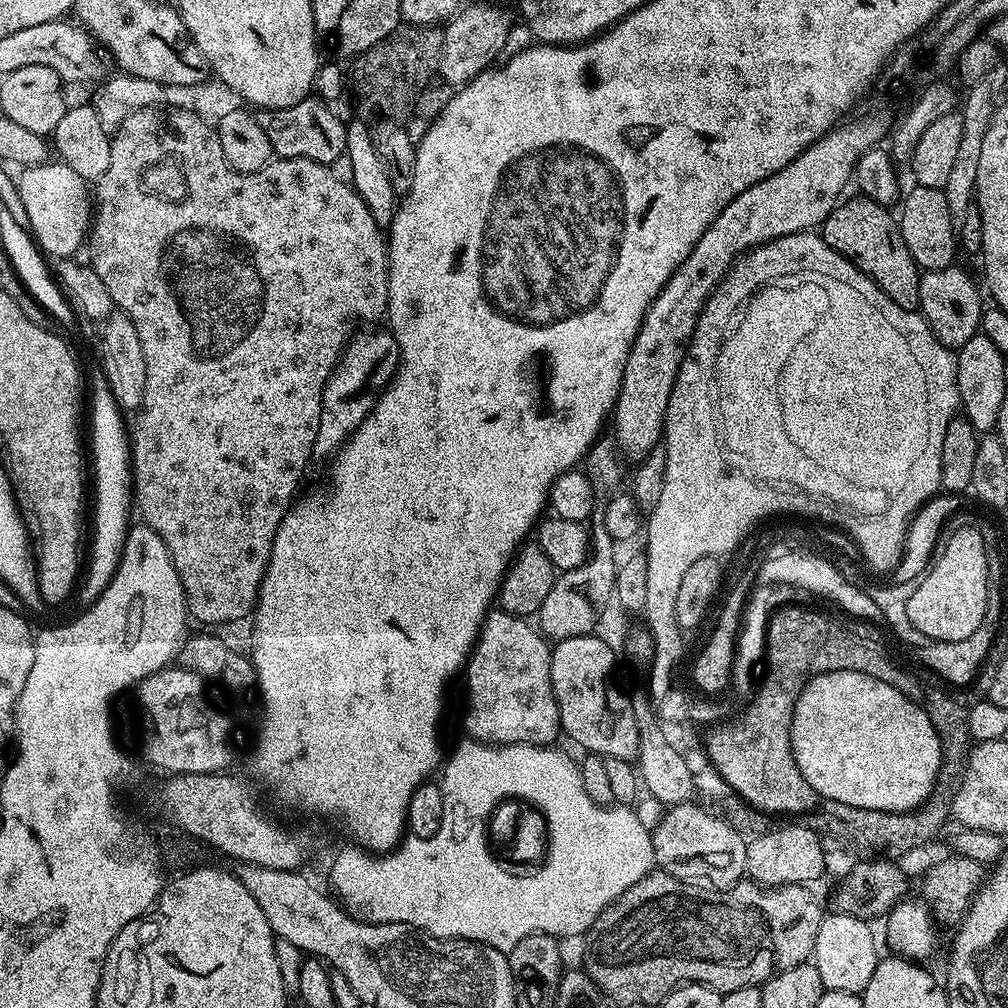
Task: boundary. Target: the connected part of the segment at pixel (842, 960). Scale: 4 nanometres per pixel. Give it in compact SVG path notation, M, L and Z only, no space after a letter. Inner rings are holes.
M839 910L833 913L833 916L832 913L825 915L824 921L818 926L812 960L818 974L822 974L825 989L863 993L876 969L876 936L872 933L872 928L868 925L871 923L867 919Z

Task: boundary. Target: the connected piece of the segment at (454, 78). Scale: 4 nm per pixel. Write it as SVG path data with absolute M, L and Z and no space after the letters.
M490 4L465 5L443 27L442 54L437 68L439 77L455 88L468 84L493 63L499 50L504 46L511 25L512 19Z

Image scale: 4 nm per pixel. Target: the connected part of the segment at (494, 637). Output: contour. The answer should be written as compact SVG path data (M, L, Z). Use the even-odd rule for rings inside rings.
M501 610L489 611L484 618L484 625L480 628L480 636L476 640L476 645L472 647L472 655L469 656L467 664L462 669L462 681L464 680L464 728L469 737L478 740L482 744L543 744L552 746L557 743L556 735L561 735L560 727L560 711L558 710L558 702L556 695L552 689L552 679L550 678L550 662L552 661L552 648L549 641L535 627L532 628L529 621L522 616L506 613Z

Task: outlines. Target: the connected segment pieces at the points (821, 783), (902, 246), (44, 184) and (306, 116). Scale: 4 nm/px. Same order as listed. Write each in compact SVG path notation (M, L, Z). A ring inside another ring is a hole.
M838 670L830 674L822 674L809 680L804 685L798 702L792 708L790 742L792 743L794 762L798 766L798 770L802 770L802 778L806 778L808 785L816 791L817 797L823 798L825 801L833 800L850 806L858 806L866 809L867 812L908 814L919 809L931 797L938 781L941 779L940 768L942 772L942 765L944 764L944 751L940 745L938 730L934 730L934 722L930 722L930 714L924 709L923 703L902 694L895 683L887 684L878 678L870 678L870 674L858 674L854 670Z
M859 194L853 200L845 199L825 218L822 225L824 241L838 254L862 270L902 310L917 311L920 306L920 278L922 270L910 258L906 242L902 242L900 226L887 207Z
M60 160L36 164L19 174L16 183L38 247L45 255L56 256L58 260L73 257L83 240L85 243L91 227L92 196L87 181Z
M309 98L289 108L273 108L259 113L258 119L266 138L270 138L273 153L280 158L306 158L319 164L330 165L339 156L345 155L345 121L331 112L324 100Z

